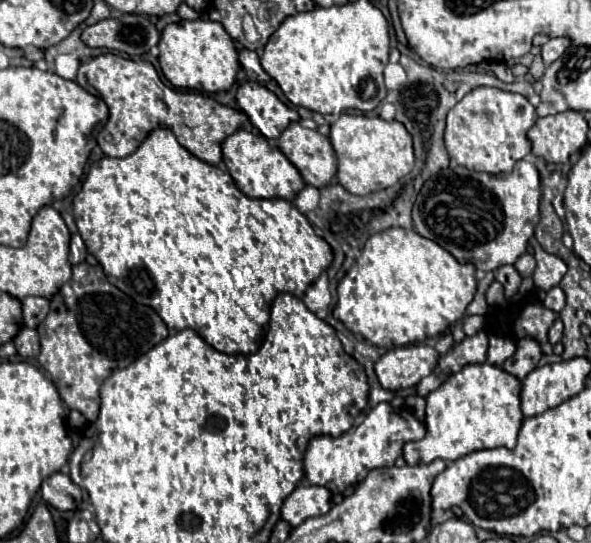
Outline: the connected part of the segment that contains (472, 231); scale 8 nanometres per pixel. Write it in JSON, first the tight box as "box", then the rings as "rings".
{"box":[413,160,539,272],"rings":[[[519,160],[509,174],[487,174],[473,172],[463,166],[453,166],[431,176],[423,184],[413,204],[413,224],[423,238],[431,238],[443,246],[459,262],[473,262],[489,272],[503,264],[513,264],[527,250],[527,242],[533,236],[535,224],[539,222],[539,198],[539,172],[529,160]]]}

